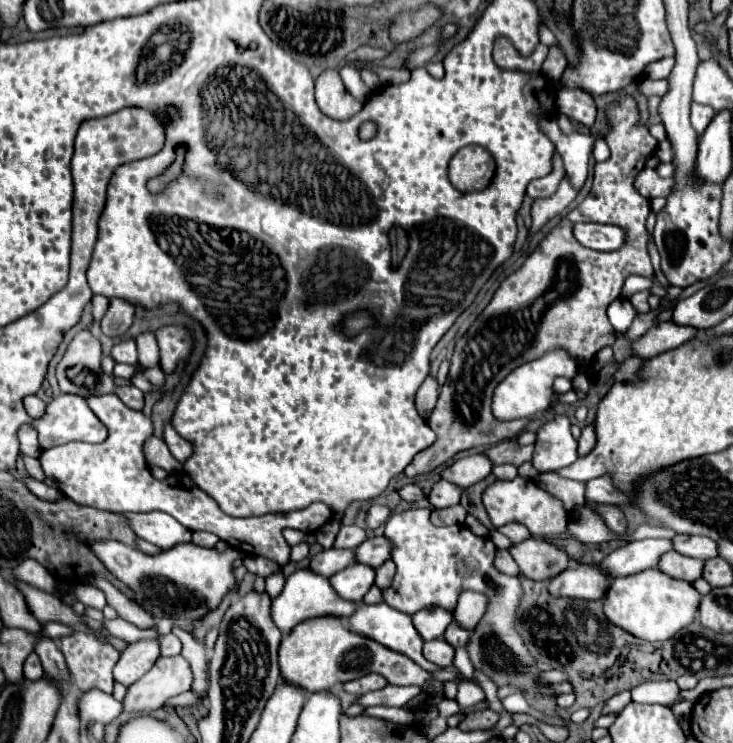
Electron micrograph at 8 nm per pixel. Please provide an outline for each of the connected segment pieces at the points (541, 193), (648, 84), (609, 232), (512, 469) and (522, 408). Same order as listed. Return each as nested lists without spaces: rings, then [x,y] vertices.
[[[558,154],[554,156],[554,160],[556,160],[554,162],[554,170],[548,176],[544,176],[540,180],[532,180],[528,184],[528,196],[546,198],[546,196],[552,196],[556,192],[560,180],[564,178],[564,166],[562,166],[562,158]]]
[[[666,79],[664,80],[642,80],[642,92],[646,94],[647,97],[652,96],[652,94],[658,94],[658,96],[664,96],[664,92],[669,89],[669,84]]]
[[[574,224],[574,236],[592,250],[618,250],[624,242],[624,230],[610,224]]]
[[[502,464],[502,466],[494,466],[492,474],[496,474],[498,480],[512,480],[518,476],[518,468],[512,464]]]
[[[554,350],[544,354],[540,360],[532,360],[510,372],[498,386],[492,396],[492,412],[498,420],[516,420],[532,416],[540,410],[546,410],[552,402],[552,384],[558,376],[574,378],[578,372],[578,364],[568,356],[566,350]]]

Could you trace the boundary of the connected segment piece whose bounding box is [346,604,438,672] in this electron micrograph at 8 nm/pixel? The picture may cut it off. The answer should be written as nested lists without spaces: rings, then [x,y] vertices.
[[[362,604],[350,618],[348,618],[348,624],[346,628],[350,632],[356,632],[360,636],[368,636],[370,640],[376,640],[378,644],[384,644],[386,648],[394,650],[394,652],[400,652],[404,656],[408,656],[410,660],[414,660],[418,666],[422,666],[424,670],[428,672],[434,672],[438,670],[434,664],[428,664],[428,660],[424,658],[422,653],[422,647],[424,640],[420,636],[416,636],[416,628],[412,624],[412,618],[404,612],[396,612],[394,608],[390,608],[388,604],[376,604],[376,606],[368,606],[368,604]]]

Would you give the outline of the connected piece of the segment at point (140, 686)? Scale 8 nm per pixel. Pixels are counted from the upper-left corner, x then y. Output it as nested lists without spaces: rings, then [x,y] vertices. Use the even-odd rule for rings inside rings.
[[[161,648],[160,658],[158,658],[158,660],[156,660],[156,664],[154,664],[154,666],[152,666],[150,670],[148,670],[148,674],[146,674],[146,676],[142,676],[142,678],[140,678],[138,682],[134,682],[134,684],[132,684],[130,688],[128,688],[128,694],[126,694],[126,698],[124,698],[124,712],[126,712],[126,714],[130,714],[130,716],[136,716],[136,714],[142,714],[142,712],[144,712],[144,714],[150,714],[150,712],[154,712],[154,710],[162,708],[162,706],[164,706],[164,702],[166,702],[168,698],[172,698],[172,696],[178,696],[178,694],[182,694],[182,692],[188,692],[188,690],[192,688],[192,680],[194,680],[194,676],[192,676],[192,670],[190,670],[190,664],[188,664],[188,662],[186,662],[186,660],[182,658],[181,652],[180,654],[174,654],[174,656],[164,656],[164,654],[162,654],[162,648]]]

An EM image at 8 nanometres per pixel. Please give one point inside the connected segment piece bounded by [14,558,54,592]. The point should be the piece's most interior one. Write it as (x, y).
(30, 571)

